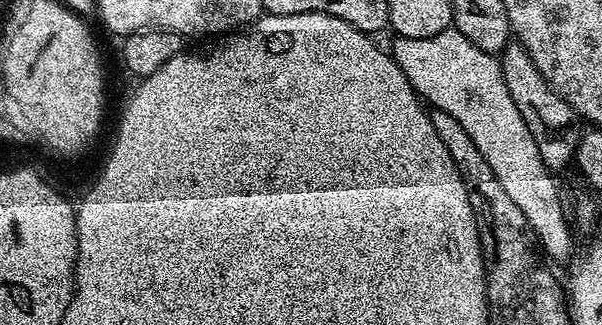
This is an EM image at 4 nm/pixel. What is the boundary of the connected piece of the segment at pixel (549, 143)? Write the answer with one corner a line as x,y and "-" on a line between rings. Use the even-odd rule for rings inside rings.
508,44
501,52
500,60
504,83
508,83
508,95
512,95
512,103
516,103
524,123
528,123
528,131
532,131
532,139
536,139
536,147
540,147
540,159
544,159
551,171
559,171
566,164
569,166
580,136
579,126
574,126
574,108
549,85
540,71
536,71
536,63
532,63
532,55
528,55
523,45

